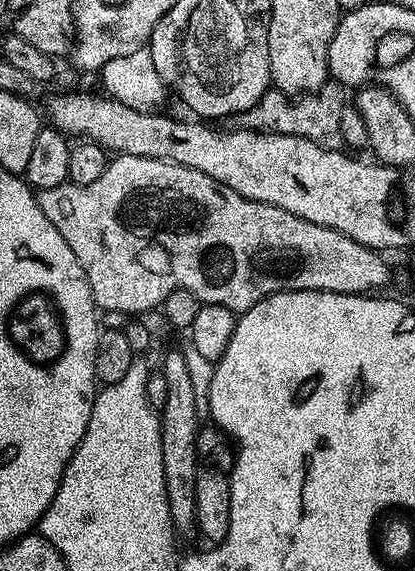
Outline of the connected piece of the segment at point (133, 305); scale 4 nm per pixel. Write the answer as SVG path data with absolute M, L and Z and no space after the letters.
M120 153L108 160L105 171L101 171L101 176L94 183L88 185L68 183L49 187L38 190L37 196L41 211L45 211L45 219L49 219L49 223L53 223L53 227L57 227L57 231L61 231L61 239L65 239L65 243L69 243L69 248L73 250L73 255L77 255L77 263L81 263L81 267L89 279L89 287L96 306L100 310L108 309L111 313L143 315L139 313L147 313L150 309L158 310L162 306L163 300L173 291L188 289L193 295L197 295L197 299L202 304L220 305L230 309L236 315L242 315L254 307L258 301L271 297L275 293L290 293L293 289L318 289L328 293L367 295L372 291L379 291L379 288L391 277L391 269L383 262L384 254L382 252L349 239L349 235L341 235L341 231L321 227L317 223L309 223L289 211L281 211L281 207L245 199L241 195L237 195L237 191L217 183L217 179L213 179L201 171L193 171L193 167L185 167L172 161Z

